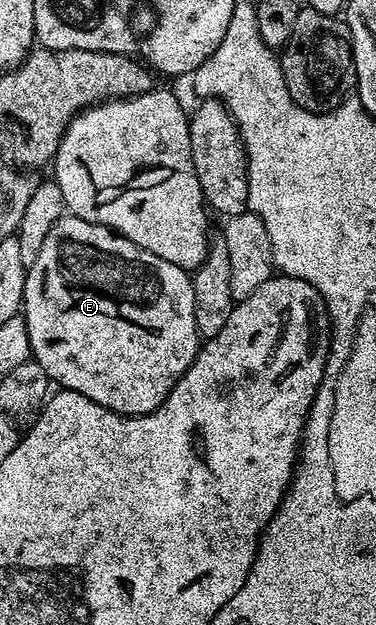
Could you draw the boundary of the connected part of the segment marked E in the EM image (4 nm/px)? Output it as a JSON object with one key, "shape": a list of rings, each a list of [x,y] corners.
{"shape":[[[73,216],[62,217],[52,228],[52,232],[44,236],[44,245],[41,246],[40,253],[26,271],[20,314],[26,320],[33,361],[38,362],[40,368],[44,368],[51,383],[72,392],[80,392],[80,396],[88,396],[88,400],[96,400],[96,404],[115,410],[118,414],[137,416],[155,410],[170,395],[170,389],[174,387],[180,375],[196,360],[200,349],[200,339],[196,328],[194,283],[191,275],[185,270],[176,268],[176,264],[168,264],[168,260],[160,260],[160,256],[152,256],[152,252],[132,244],[121,234],[115,234],[114,231],[109,230],[107,226],[92,224],[88,220],[80,220]]]}

